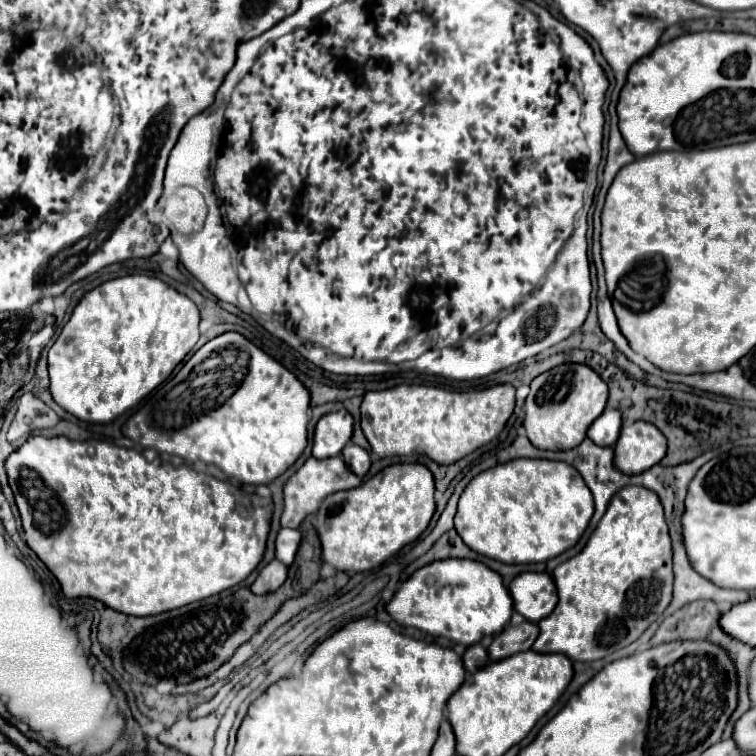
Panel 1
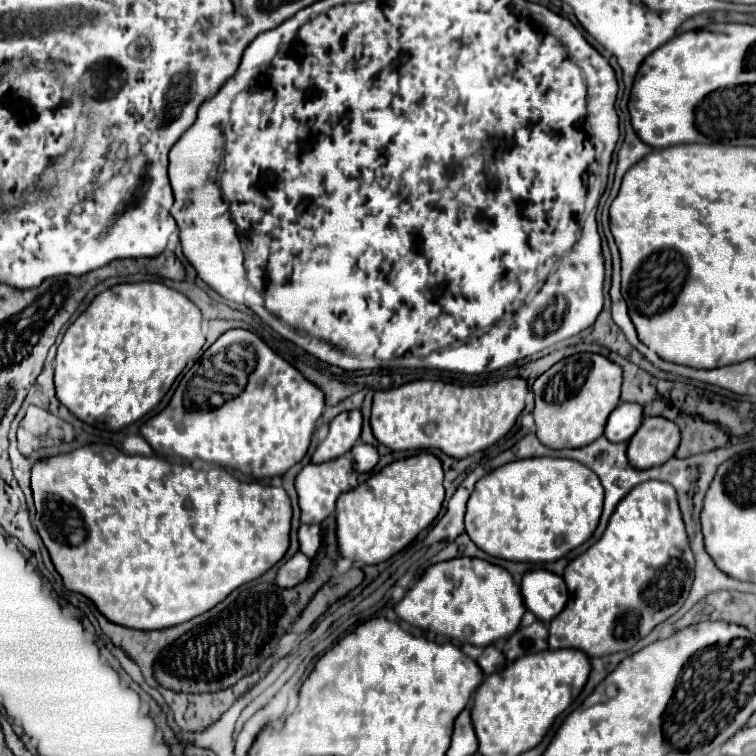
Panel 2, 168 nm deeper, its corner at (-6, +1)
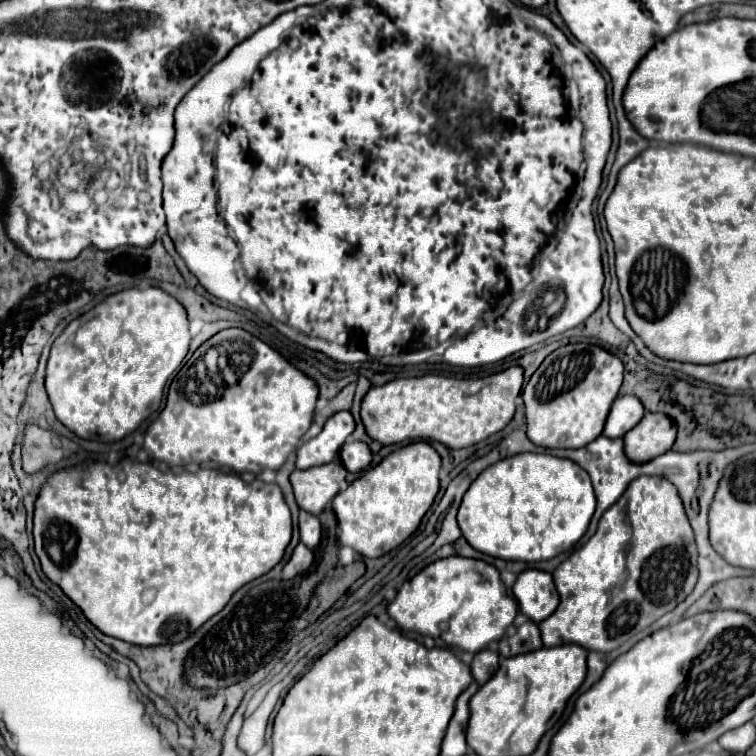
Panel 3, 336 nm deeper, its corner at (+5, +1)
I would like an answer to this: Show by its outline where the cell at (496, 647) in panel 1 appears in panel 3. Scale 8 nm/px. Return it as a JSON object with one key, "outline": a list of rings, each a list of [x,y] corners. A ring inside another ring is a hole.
{"outline":[[[524,622],[516,634],[506,636],[498,642],[498,652],[500,656],[518,656],[518,654],[526,654],[526,652],[534,652],[542,646],[540,640],[540,630],[534,622]]]}

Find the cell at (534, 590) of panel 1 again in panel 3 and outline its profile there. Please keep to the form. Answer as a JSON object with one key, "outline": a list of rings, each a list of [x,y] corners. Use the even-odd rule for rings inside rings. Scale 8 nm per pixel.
{"outline":[[[530,568],[520,572],[512,586],[512,592],[516,596],[520,612],[536,624],[548,618],[560,602],[556,586],[552,582],[552,574],[542,570]]]}

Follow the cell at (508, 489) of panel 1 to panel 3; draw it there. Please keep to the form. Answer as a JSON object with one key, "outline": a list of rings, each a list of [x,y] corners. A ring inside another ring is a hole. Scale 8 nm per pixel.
{"outline":[[[524,452],[492,464],[472,482],[458,508],[458,526],[466,542],[482,554],[502,560],[540,562],[550,560],[574,546],[586,534],[594,508],[596,498],[592,492],[592,482],[588,480],[588,472],[584,472],[584,468],[566,458]]]}

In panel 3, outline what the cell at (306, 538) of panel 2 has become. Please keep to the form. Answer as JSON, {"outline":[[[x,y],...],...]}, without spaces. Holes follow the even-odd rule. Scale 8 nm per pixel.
{"outline":[[[300,510],[298,528],[300,528],[300,542],[308,548],[316,548],[316,544],[320,542],[320,522],[318,522],[318,518]]]}

